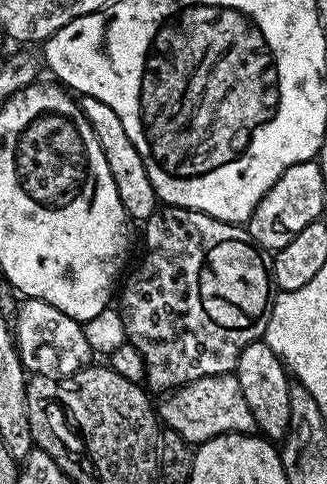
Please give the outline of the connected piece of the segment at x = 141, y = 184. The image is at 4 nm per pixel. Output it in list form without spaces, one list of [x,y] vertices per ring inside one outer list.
[[[83,97],[80,105],[82,115],[90,123],[94,135],[100,140],[102,151],[108,160],[108,168],[112,172],[112,180],[116,180],[118,195],[127,215],[135,223],[137,223],[136,221],[138,224],[146,223],[155,210],[159,209],[158,194],[152,188],[152,180],[148,180],[148,172],[144,168],[144,160],[140,160],[140,152],[136,152],[132,140],[128,140],[128,132],[124,132],[124,124],[120,124],[120,116],[116,116],[116,112],[112,112],[112,108],[108,108],[108,104],[95,98]]]

